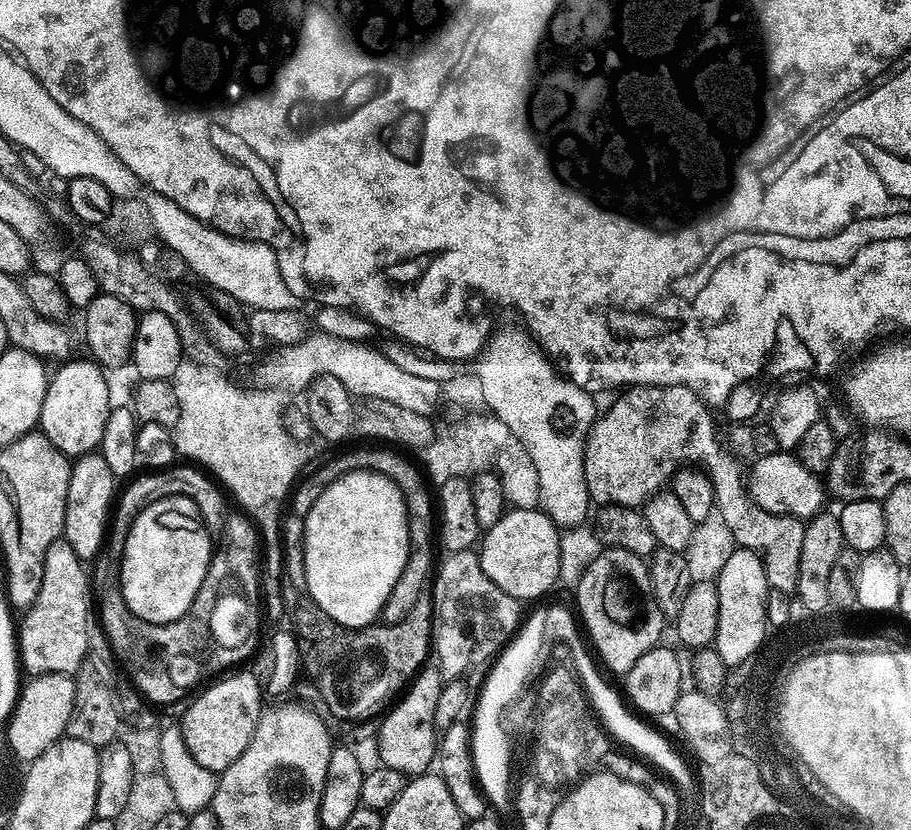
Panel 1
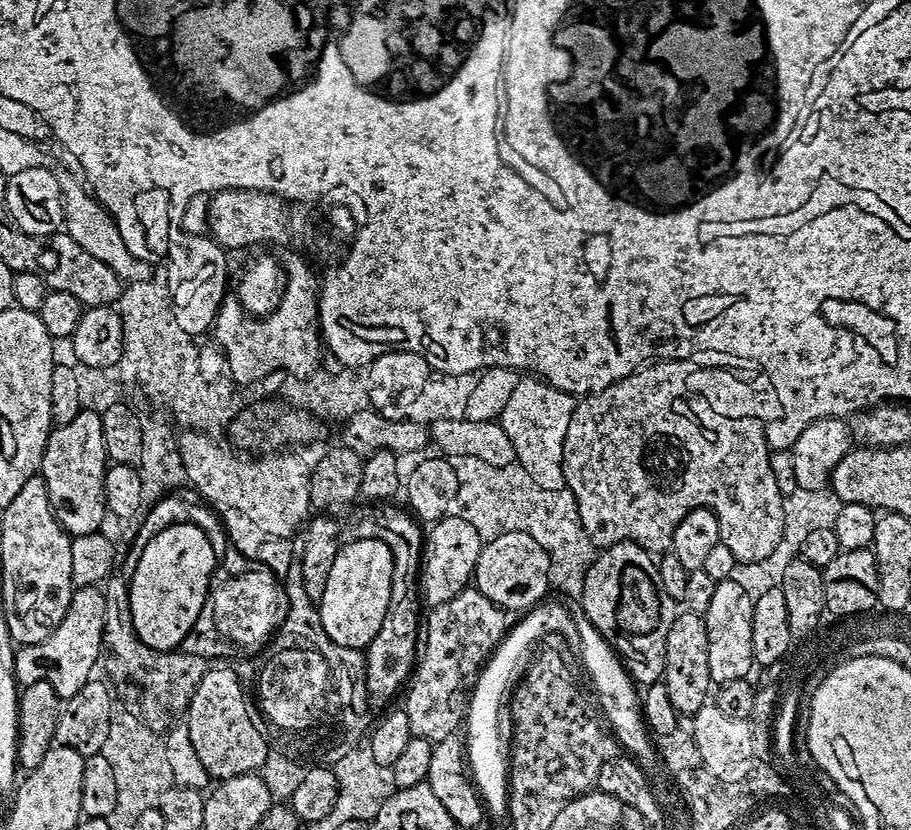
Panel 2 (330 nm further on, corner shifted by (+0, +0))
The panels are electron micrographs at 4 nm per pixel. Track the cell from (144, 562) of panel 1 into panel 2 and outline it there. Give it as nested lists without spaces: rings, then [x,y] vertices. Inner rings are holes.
[[[172,525],[155,534],[143,551],[137,569],[128,581],[130,612],[133,615],[134,630],[141,642],[160,652],[179,649],[184,639],[192,632],[194,622],[206,602],[208,585],[211,584],[212,573],[217,567],[217,549],[198,525]]]

